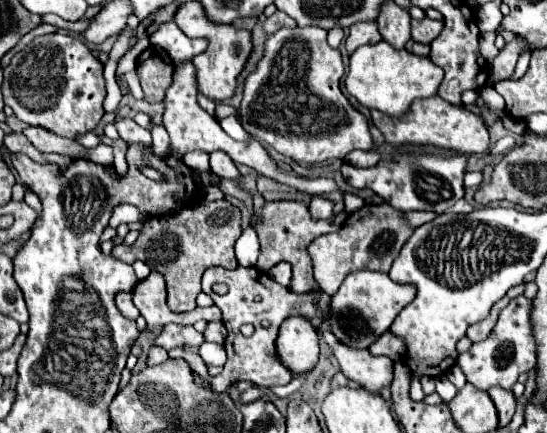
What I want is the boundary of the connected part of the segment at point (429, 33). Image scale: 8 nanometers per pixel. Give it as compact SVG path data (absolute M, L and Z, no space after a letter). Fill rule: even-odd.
M412 19L412 39L424 45L430 45L434 37L438 37L442 31L442 21L432 21L432 19L422 19L416 21Z

